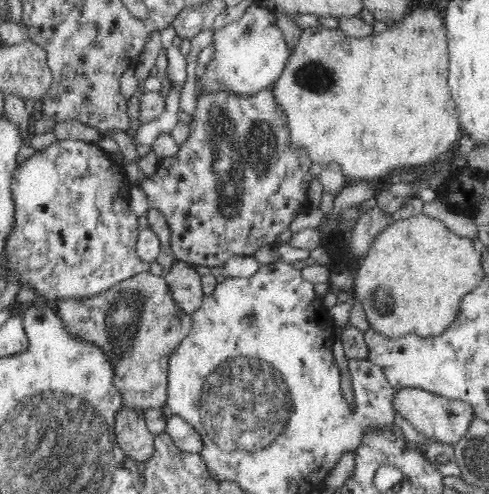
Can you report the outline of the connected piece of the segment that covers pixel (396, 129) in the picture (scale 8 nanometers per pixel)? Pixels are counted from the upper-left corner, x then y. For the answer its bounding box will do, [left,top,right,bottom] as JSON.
[272,6,463,180]

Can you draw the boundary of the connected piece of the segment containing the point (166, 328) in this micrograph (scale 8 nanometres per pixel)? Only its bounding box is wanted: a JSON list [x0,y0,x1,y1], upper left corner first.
[57,272,194,411]

